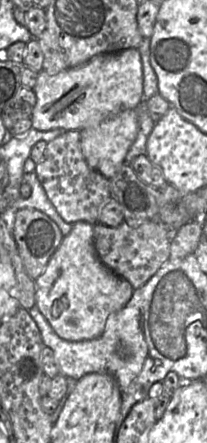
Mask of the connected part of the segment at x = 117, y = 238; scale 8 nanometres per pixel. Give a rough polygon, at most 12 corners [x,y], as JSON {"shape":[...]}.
{"shape":[[156,219],[96,223],[100,261],[142,287],[169,260],[176,231]]}

